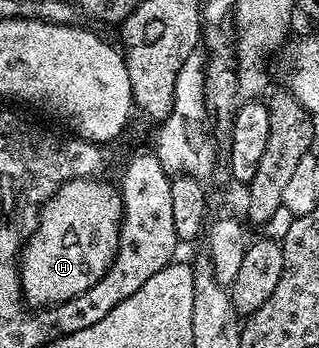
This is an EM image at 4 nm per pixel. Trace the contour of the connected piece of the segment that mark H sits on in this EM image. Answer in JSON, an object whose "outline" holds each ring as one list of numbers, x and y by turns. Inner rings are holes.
{"outline":[[102,177,69,179,51,198,43,204,38,217,38,227,26,241,18,260,18,277,22,285,25,302,31,308,52,307,75,299,84,293,112,265,114,254,118,252,118,228,122,221,122,192,117,186,105,183]]}

